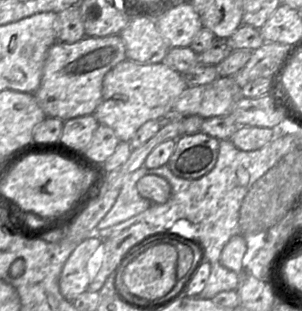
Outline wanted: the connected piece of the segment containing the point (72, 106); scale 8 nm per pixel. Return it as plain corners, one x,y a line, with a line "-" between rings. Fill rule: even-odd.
120,34
85,36
74,42
55,42
47,53
40,86
34,94
46,117
62,121
93,114
102,97
103,78
118,63
127,59

